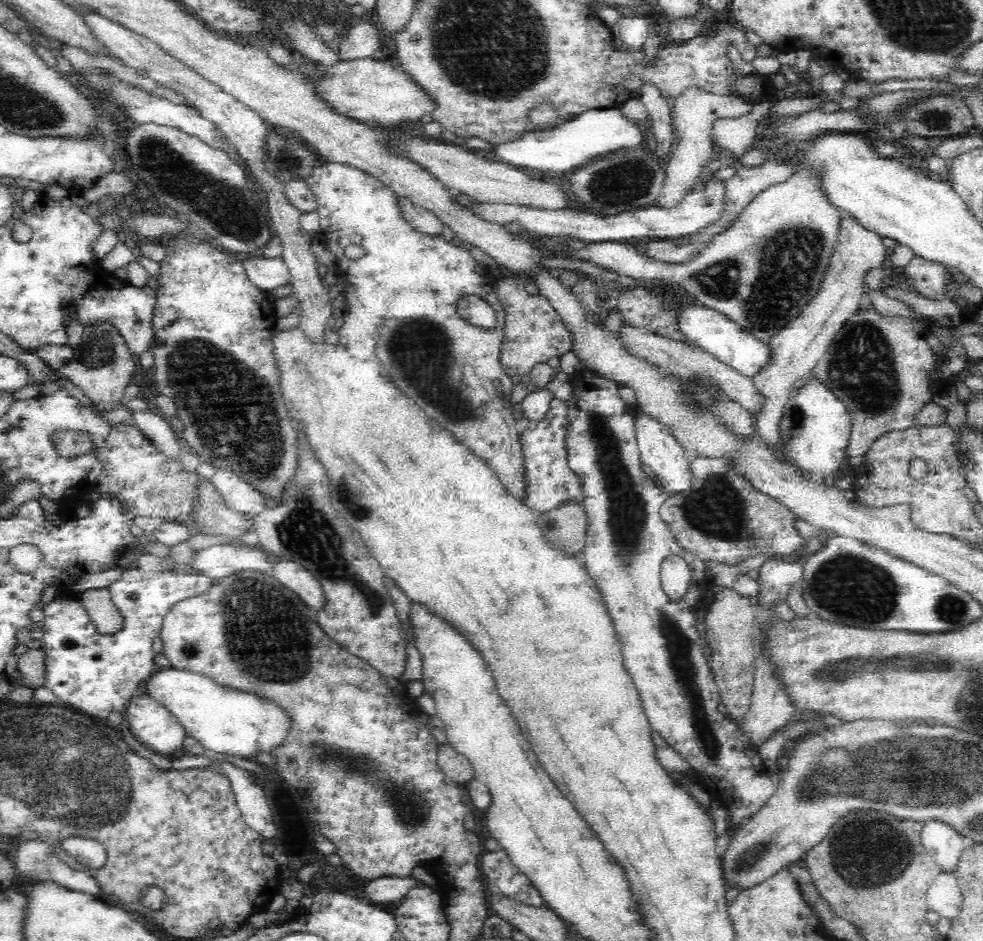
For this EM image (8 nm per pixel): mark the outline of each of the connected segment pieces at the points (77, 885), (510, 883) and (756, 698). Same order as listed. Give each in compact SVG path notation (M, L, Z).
M43 841L25 842L17 852L18 858L15 863L17 874L21 878L44 878L46 881L55 881L77 892L84 892L93 898L107 894L98 883L96 878L86 871L79 871L66 864L60 859L50 846Z
M504 848L484 854L481 869L487 887L498 888L506 899L527 907L542 907L546 904L540 892L530 883L520 869L512 864Z
M756 660L753 677L753 690L748 712L744 714L739 722L740 732L746 733L750 743L752 743L752 749L759 752L762 745L784 729L798 712L794 706L790 705L788 696L784 695L784 691L780 690L780 683L776 682L776 679L772 679L772 675L768 674L768 667L764 666L764 663Z

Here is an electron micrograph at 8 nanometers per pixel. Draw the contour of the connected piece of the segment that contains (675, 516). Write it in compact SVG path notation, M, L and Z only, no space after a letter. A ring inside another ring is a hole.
M736 453L700 454L690 463L690 468L694 476L691 491L670 496L659 510L684 548L703 561L715 560L728 566L760 554L766 554L766 560L793 561L800 556L806 541L796 528L796 520L802 519L799 513L782 496L758 489L748 473L738 467Z

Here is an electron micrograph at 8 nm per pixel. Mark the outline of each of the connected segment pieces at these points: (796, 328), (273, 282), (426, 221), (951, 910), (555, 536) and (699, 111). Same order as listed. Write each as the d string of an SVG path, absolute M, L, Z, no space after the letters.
M842 212L841 217L835 251L831 256L828 270L823 276L820 292L794 320L788 322L780 332L772 336L770 342L772 349L775 350L776 360L772 362L772 368L768 368L768 372L764 372L762 376L756 376L756 380L753 380L754 385L768 399L764 412L756 419L756 427L761 438L770 446L776 444L776 438L778 438L776 428L778 428L781 413L791 398L790 392L794 383L809 375L840 329L865 307L866 274L874 268L884 266L884 263L889 264L890 251L882 241L883 236L866 228L853 214Z
M282 258L254 259L245 261L245 269L249 279L256 288L271 292L281 286L292 284L290 269Z
M394 194L400 214L416 230L424 233L441 233L443 222L429 210L418 206L411 198Z
M940 873L926 894L930 911L948 919L960 912L962 895L954 873Z
M568 503L539 515L537 523L550 548L560 551L569 559L578 559L585 551L587 520L584 504Z
M697 84L684 86L676 98L669 101L671 105L670 118L677 138L677 150L666 162L666 182L657 200L662 208L672 208L688 194L690 186L698 180L703 171L706 159L713 152L711 141L712 124L717 118L738 118L752 112L752 105L732 95L712 94Z

